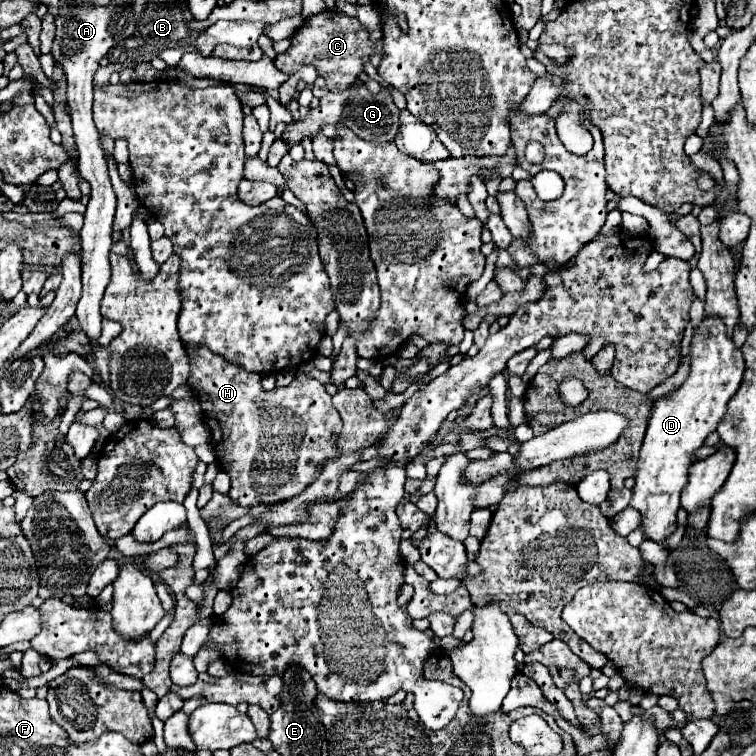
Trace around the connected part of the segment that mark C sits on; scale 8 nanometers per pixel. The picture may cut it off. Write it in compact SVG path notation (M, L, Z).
M325 10L307 18L295 36L291 38L291 48L277 56L275 66L283 74L297 72L303 64L313 64L321 78L325 78L331 92L341 92L357 80L357 74L363 70L363 64L370 62L376 44L369 39L369 32L362 27L357 18L349 18L343 12Z

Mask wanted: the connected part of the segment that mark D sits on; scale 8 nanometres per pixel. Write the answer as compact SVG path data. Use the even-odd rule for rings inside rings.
M703 316L701 324L693 330L689 344L689 374L685 382L669 396L653 400L641 456L635 472L635 488L631 504L641 512L643 530L649 540L663 544L677 528L679 494L689 482L689 468L697 462L695 452L703 446L705 438L717 430L727 414L727 402L741 386L745 362L741 348L735 346L727 332L723 318Z

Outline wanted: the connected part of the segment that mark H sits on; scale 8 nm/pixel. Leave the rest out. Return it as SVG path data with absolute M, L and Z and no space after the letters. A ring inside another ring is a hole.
M207 348L187 350L187 354L191 358L189 386L199 398L205 424L211 428L211 444L219 452L219 464L231 476L229 498L233 500L233 504L243 508L257 504L275 504L303 492L307 484L315 480L319 466L323 466L327 458L333 458L337 454L335 438L341 432L341 418L325 386L305 372L297 372L289 386L265 392L261 388L259 374L247 374L243 368L229 364Z

